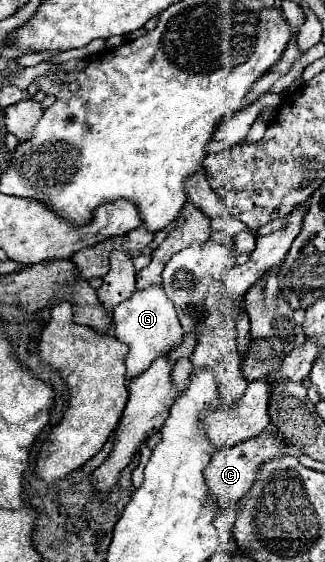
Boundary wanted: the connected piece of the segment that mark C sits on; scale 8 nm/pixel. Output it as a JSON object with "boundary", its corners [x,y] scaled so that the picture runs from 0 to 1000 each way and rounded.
{"boundary":[[[806,769],[806,776],[788,776],[775,783],[751,783],[726,794],[708,794],[695,801],[665,804],[665,811],[652,815],[652,826],[634,833],[628,843],[640,854],[646,879],[665,883],[677,904],[695,907],[720,893],[732,893],[775,868],[806,826],[818,826],[825,819],[849,819],[862,811],[886,811],[892,808],[886,797],[892,797],[892,790],[874,790],[843,769]]]}

